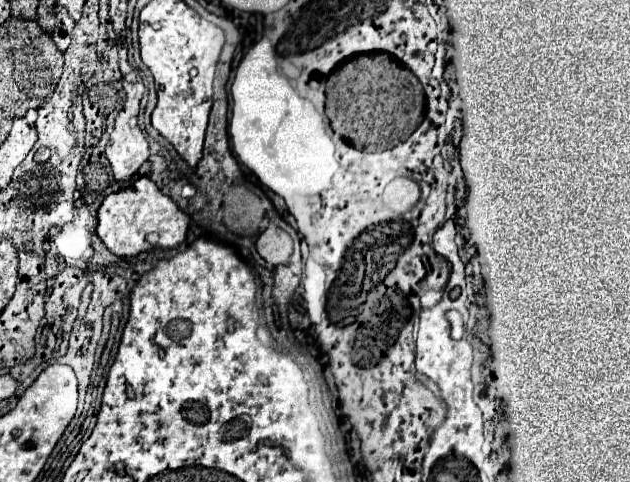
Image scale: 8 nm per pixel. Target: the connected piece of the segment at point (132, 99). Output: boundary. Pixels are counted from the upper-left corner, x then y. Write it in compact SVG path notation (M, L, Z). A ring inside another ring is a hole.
M121 45L121 49L119 49L119 67L121 67L121 73L123 73L121 81L123 81L123 89L127 93L127 99L125 99L123 111L119 111L119 115L115 119L115 129L113 129L111 137L109 137L109 145L105 149L105 155L107 155L109 163L111 163L115 179L117 181L127 181L147 161L147 157L149 157L149 145L147 145L147 139L145 139L145 135L141 133L141 129L137 125L139 101L141 101L141 95L143 95L143 81L139 79L137 71L127 63L127 47L125 45Z

